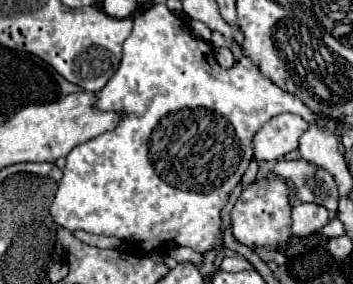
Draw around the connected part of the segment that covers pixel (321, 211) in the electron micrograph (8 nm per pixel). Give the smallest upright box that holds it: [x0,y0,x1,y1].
[291,204,329,236]

